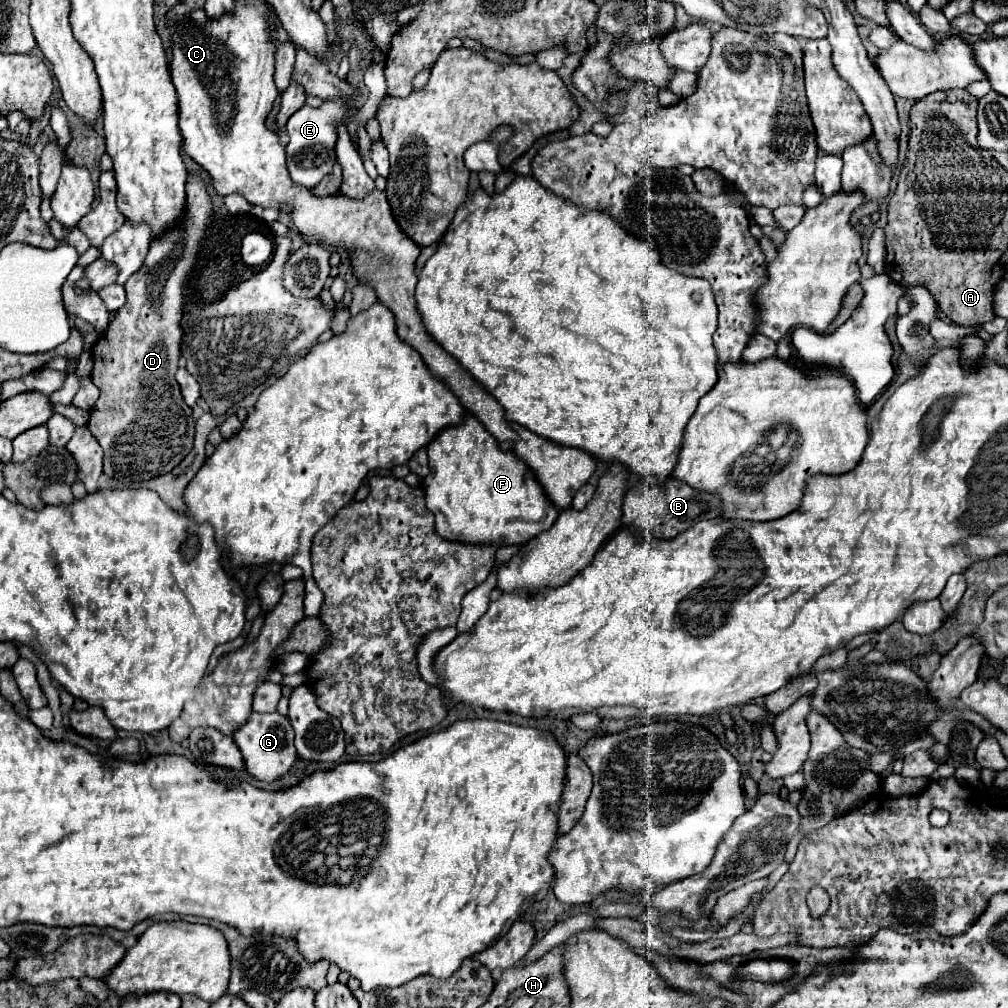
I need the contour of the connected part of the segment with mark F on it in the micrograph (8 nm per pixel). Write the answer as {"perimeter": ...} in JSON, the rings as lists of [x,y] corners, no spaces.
{"perimeter":[[[467,414],[457,426],[447,426],[443,432],[439,432],[437,438],[427,444],[427,454],[431,472],[425,478],[425,498],[429,510],[435,514],[435,530],[441,538],[467,544],[527,544],[543,530],[549,530],[559,516],[553,502],[549,502],[545,488],[535,478],[535,472],[521,458],[517,458],[517,454],[501,450],[499,442],[473,414]]]}

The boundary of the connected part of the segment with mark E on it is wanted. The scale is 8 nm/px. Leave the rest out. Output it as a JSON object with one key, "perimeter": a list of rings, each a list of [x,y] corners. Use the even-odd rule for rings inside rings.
{"perimeter":[[[333,98],[333,100],[325,100],[325,104],[321,108],[311,108],[311,106],[303,106],[301,110],[297,110],[289,122],[287,122],[287,134],[289,134],[289,144],[287,144],[287,170],[291,174],[291,180],[299,186],[305,188],[313,188],[321,182],[321,178],[325,178],[325,174],[329,174],[329,170],[335,164],[335,130],[333,130],[333,122],[343,122],[345,120],[345,112],[349,108]],[[325,164],[325,170],[319,170]]]}

